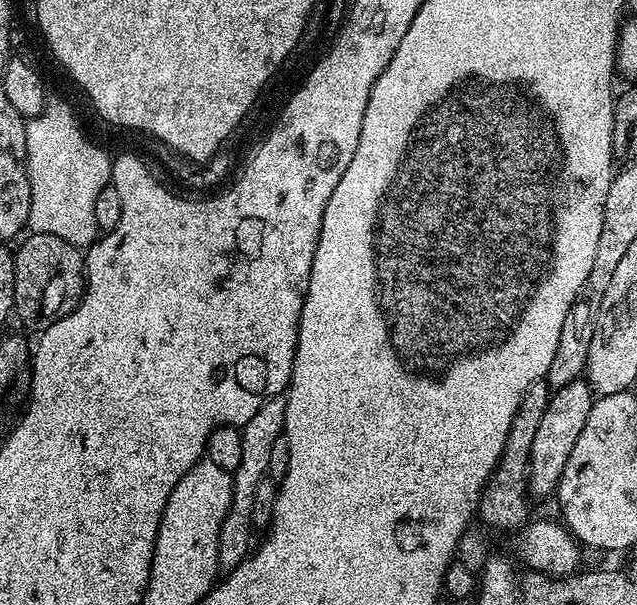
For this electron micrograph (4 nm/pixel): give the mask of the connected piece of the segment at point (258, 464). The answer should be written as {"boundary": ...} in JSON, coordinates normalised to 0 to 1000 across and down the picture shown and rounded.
{"boundary":[[[449,656],[424,658],[416,668],[410,668],[410,674],[403,674],[403,681],[397,681],[392,694],[378,706],[378,767],[372,767],[366,780],[363,843],[356,848],[356,858],[350,863],[350,883],[344,888],[344,932],[352,944],[361,945],[377,936],[396,907],[394,846],[400,820],[414,802],[413,788],[418,792],[425,775],[422,754],[429,754],[429,734],[435,734],[435,727],[446,722],[449,673]]]}

